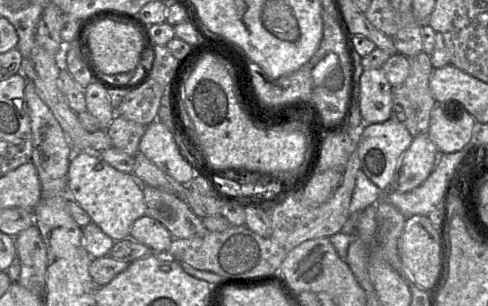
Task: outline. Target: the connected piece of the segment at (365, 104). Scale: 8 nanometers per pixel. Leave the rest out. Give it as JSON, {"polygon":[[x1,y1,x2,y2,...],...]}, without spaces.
{"polygon":[[382,68,365,69,359,76,360,112,366,124,391,118,392,85]]}

